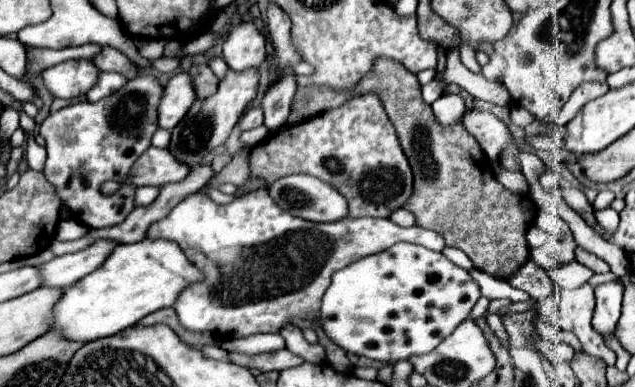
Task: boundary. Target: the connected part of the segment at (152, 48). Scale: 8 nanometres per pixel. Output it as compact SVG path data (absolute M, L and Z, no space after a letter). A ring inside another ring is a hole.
M150 40L148 44L140 46L138 52L144 56L144 58L160 58L162 56L162 50L164 50L164 40Z

